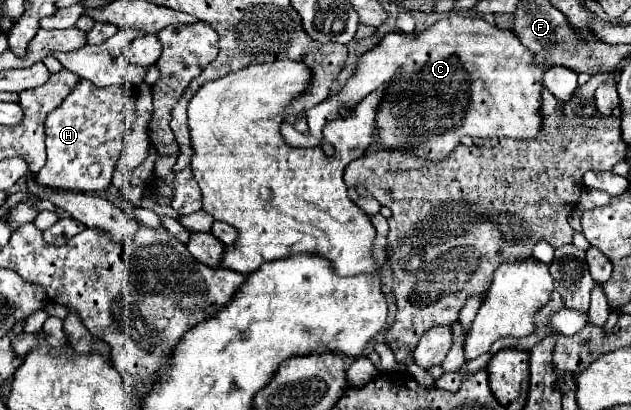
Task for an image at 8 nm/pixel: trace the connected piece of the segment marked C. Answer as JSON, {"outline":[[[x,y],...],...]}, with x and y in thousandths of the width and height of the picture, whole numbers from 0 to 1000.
{"outline":[[[712,39],[696,49],[670,83],[648,93],[642,83],[623,78],[610,83],[607,98],[585,127],[569,141],[563,185],[547,205],[547,215],[496,259],[483,273],[490,327],[509,327],[521,293],[531,293],[540,278],[540,263],[563,263],[585,224],[616,205],[610,244],[597,273],[597,317],[601,346],[607,361],[651,366],[664,385],[699,390],[705,385],[731,341],[731,332],[759,332],[759,337],[823,337],[835,341],[851,332],[857,317],[857,220],[861,220],[861,176],[873,166],[870,151],[848,151],[848,137],[838,117],[810,73],[791,73],[781,59],[772,59],[762,44]]]}

